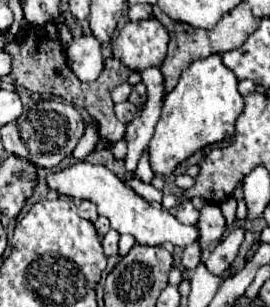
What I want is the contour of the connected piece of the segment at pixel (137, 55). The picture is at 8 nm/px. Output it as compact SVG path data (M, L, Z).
M150 17L144 21L128 21L118 37L112 41L112 53L132 71L144 71L146 67L162 65L166 57L168 31Z

